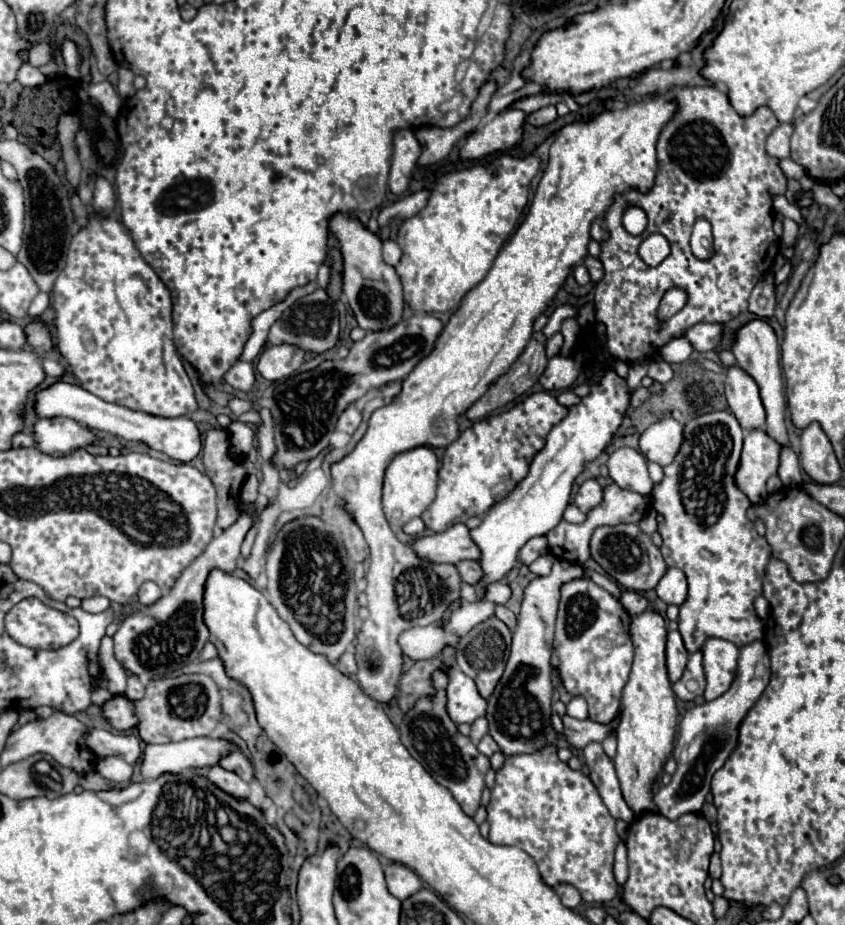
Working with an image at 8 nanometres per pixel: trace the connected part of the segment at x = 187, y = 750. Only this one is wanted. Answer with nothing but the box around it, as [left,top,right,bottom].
[142,738,236,780]

